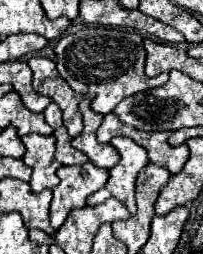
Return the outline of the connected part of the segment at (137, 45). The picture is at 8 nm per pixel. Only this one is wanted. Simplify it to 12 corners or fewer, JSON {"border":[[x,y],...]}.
{"border":[[84,27],[58,41],[60,77],[108,115],[146,77],[142,35]]}

